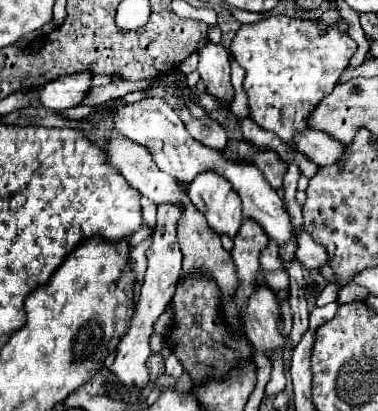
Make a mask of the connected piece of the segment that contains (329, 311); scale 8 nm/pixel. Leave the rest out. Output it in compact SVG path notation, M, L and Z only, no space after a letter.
M336 301L323 307L314 307L309 314L309 329L312 330L312 332L316 332L319 326L335 316L338 307L339 304Z

